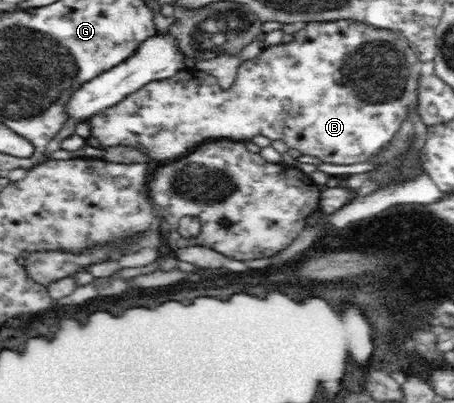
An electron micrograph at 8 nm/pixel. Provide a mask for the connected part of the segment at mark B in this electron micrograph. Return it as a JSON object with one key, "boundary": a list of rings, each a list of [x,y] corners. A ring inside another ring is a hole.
{"boundary":[[[353,19],[337,20],[331,22],[307,22],[305,27],[291,34],[292,40],[288,43],[280,43],[277,46],[271,46],[262,50],[256,57],[244,61],[239,65],[236,78],[228,89],[222,89],[217,83],[217,78],[210,74],[199,71],[195,67],[189,67],[179,70],[171,78],[161,78],[161,80],[151,80],[143,84],[139,90],[126,95],[121,102],[115,103],[109,108],[96,113],[87,119],[90,128],[90,136],[98,138],[101,146],[141,146],[145,153],[152,158],[154,162],[167,162],[171,159],[177,159],[187,155],[199,145],[229,139],[231,141],[246,142],[253,136],[266,136],[270,140],[282,140],[288,148],[293,148],[300,154],[315,156],[321,162],[327,164],[357,164],[357,162],[367,162],[369,154],[377,152],[383,144],[395,138],[399,132],[403,121],[409,116],[410,108],[413,108],[415,98],[417,98],[417,76],[421,73],[423,61],[409,62],[407,54],[413,54],[413,49],[408,40],[395,30],[385,30],[374,28],[364,22]]]}

